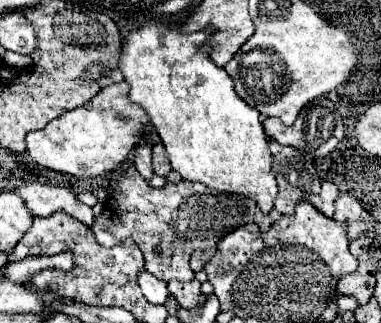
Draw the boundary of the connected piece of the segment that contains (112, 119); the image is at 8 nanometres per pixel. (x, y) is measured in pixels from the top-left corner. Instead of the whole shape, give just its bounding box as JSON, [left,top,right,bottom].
[26,82,148,178]

